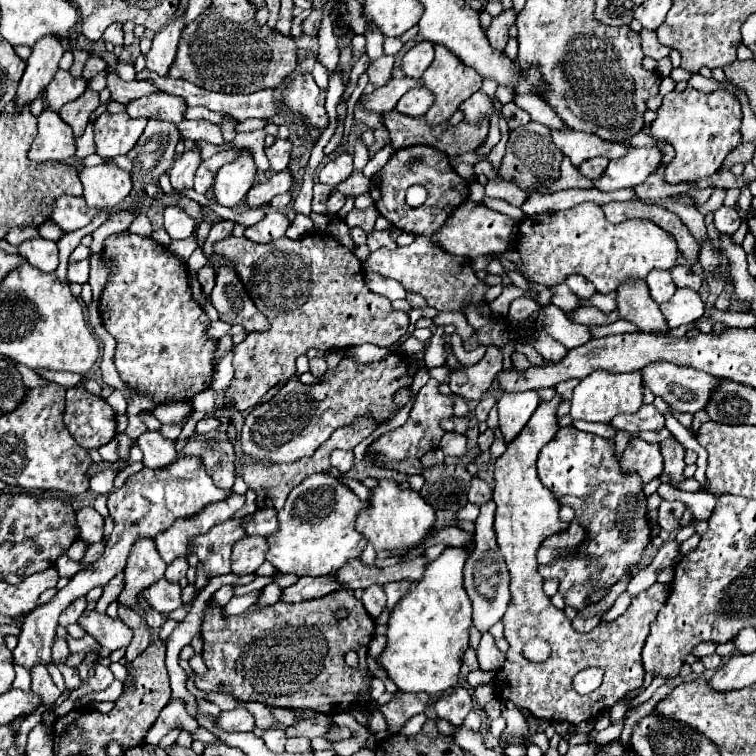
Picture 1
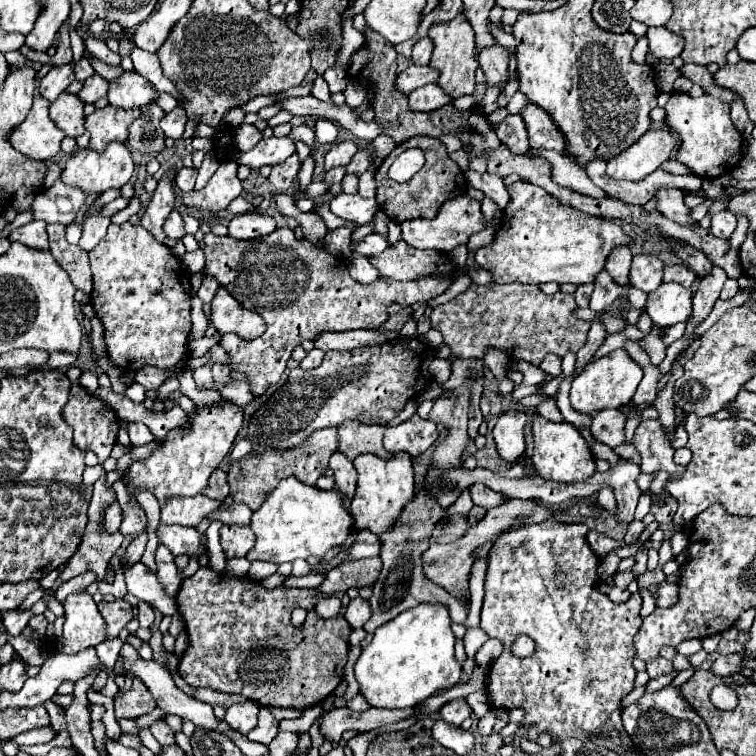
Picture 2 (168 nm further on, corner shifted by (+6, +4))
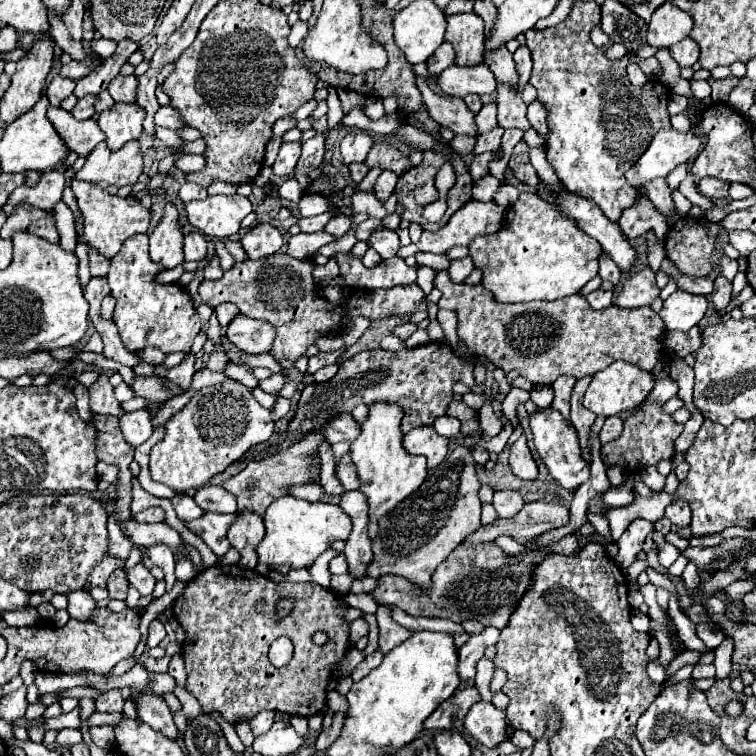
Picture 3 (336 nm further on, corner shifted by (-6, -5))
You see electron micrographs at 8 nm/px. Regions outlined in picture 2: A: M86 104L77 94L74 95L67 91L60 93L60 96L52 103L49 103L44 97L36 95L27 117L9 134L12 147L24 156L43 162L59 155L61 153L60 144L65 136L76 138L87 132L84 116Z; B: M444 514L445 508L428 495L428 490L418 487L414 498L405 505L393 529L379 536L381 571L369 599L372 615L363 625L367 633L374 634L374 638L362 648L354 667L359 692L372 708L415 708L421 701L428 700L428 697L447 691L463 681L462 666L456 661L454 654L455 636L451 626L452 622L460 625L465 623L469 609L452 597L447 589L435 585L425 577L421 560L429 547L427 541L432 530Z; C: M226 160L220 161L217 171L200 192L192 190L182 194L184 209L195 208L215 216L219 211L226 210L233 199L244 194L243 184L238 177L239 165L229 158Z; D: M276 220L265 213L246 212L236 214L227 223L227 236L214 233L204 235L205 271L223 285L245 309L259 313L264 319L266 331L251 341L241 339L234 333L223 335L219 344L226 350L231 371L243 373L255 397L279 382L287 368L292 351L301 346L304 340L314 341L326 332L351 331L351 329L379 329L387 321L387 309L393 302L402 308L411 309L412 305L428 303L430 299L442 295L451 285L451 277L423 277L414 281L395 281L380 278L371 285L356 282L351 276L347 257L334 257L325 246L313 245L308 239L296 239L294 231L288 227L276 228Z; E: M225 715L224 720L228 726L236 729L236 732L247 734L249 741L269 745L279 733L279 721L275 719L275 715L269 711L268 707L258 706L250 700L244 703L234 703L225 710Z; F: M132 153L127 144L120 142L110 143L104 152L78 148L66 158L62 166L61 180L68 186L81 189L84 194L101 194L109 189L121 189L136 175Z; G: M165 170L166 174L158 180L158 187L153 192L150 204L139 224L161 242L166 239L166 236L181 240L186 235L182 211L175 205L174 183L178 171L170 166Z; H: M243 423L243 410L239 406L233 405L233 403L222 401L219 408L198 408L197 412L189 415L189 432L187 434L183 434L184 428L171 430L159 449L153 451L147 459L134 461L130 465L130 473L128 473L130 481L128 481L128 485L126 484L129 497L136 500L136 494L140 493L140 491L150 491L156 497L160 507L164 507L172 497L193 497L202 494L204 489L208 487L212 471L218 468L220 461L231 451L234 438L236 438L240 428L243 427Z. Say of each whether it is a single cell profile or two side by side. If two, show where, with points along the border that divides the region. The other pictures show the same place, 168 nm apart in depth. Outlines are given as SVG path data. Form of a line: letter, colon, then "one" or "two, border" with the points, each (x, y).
A: two, border (49, 103), (48, 116), (65, 135)
B: two, border (452, 621), (448, 609), (442, 603), (423, 602), (402, 610), (382, 623), (374, 633)
C: one
D: two, border (276, 229), (254, 239), (236, 239), (232, 236), (227, 236)
E: two, border (259, 706), (256, 724), (246, 733)
F: one
G: two, border (176, 208), (163, 220), (162, 229), (167, 235)
H: one

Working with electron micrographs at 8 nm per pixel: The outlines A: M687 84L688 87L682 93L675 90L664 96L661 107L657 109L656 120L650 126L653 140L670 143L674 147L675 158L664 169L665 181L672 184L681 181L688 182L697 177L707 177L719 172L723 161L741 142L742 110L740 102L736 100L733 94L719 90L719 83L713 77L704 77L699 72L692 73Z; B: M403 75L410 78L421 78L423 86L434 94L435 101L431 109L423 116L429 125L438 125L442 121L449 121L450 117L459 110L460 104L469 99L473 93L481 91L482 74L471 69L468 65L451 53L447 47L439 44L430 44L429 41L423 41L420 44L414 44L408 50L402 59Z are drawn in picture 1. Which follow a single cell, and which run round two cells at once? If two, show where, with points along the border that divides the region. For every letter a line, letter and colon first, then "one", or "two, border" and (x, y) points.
A: two, border (688, 87), (706, 93), (718, 90)
B: two, border (435, 44), (433, 59), (421, 74), (421, 78)

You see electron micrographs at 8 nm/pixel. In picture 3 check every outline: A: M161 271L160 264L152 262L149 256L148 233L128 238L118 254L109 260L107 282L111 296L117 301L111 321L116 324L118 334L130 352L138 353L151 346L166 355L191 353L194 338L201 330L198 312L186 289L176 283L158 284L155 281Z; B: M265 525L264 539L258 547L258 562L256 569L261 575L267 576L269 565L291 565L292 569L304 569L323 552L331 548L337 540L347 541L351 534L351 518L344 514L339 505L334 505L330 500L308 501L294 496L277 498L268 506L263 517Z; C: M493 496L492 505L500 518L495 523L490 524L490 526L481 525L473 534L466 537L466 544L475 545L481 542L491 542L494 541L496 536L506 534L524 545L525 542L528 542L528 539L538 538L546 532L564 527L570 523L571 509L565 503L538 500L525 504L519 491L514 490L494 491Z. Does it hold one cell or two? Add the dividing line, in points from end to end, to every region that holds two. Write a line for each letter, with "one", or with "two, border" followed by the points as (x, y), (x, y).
A: one
B: one
C: two, border (525, 505), (512, 517), (499, 519)

